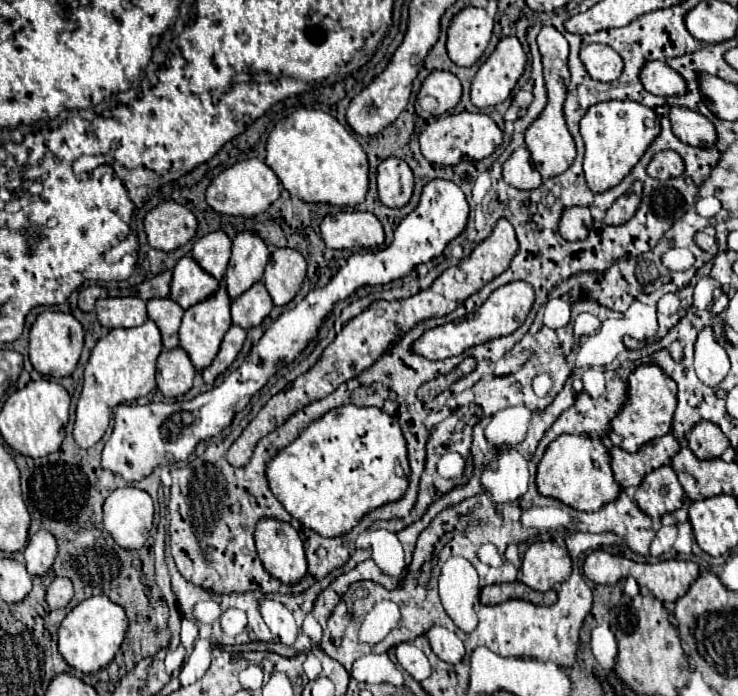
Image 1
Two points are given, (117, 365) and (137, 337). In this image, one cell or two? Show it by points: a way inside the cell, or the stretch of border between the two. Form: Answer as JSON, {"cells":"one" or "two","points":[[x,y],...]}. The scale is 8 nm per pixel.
{"cells":"one","points":[[128,350]]}

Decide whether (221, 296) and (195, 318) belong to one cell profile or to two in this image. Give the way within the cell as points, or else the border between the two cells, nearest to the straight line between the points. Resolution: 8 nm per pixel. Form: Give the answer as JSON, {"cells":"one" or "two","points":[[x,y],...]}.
{"cells":"one","points":[[209,306]]}

